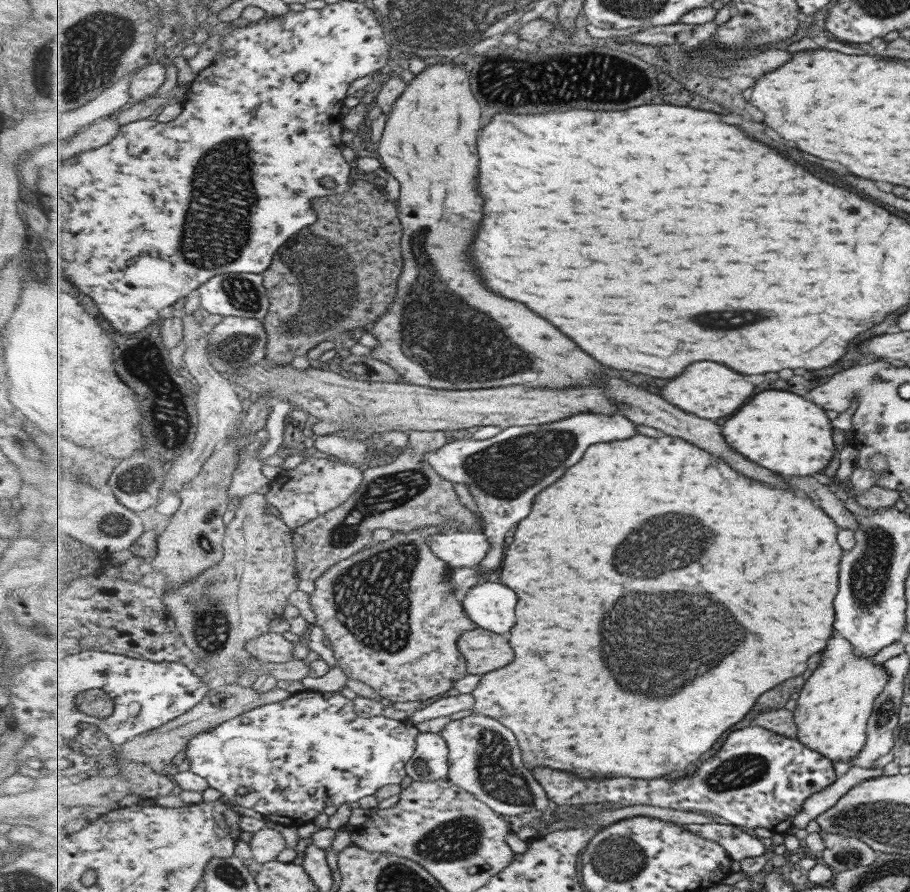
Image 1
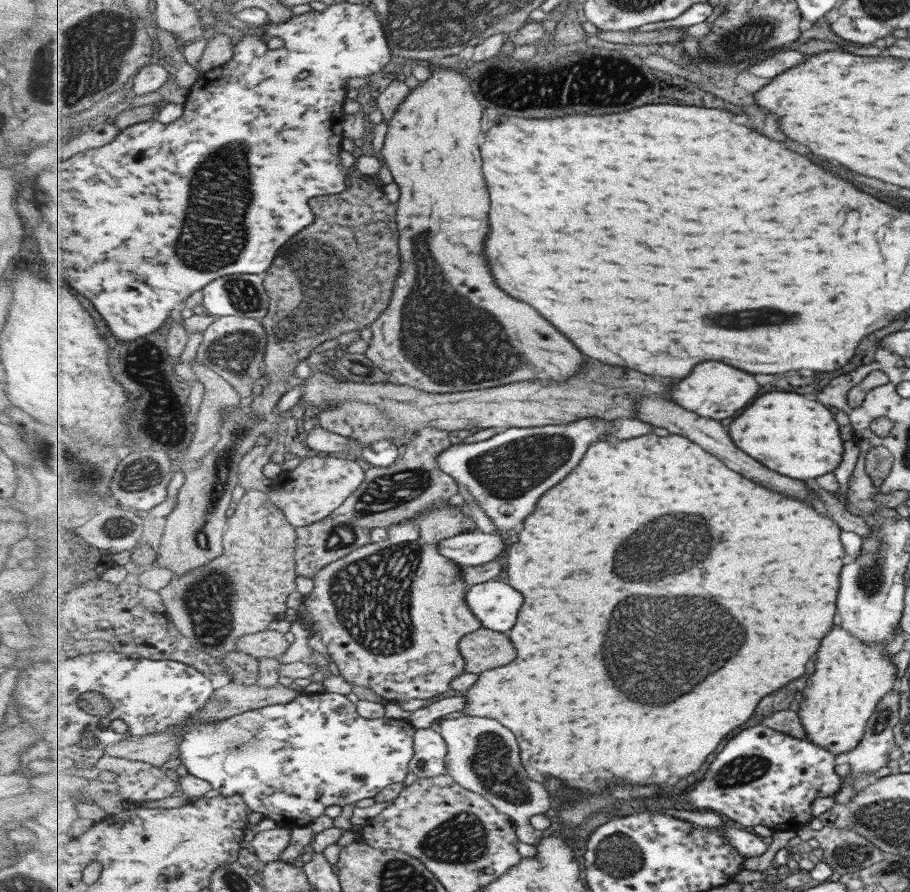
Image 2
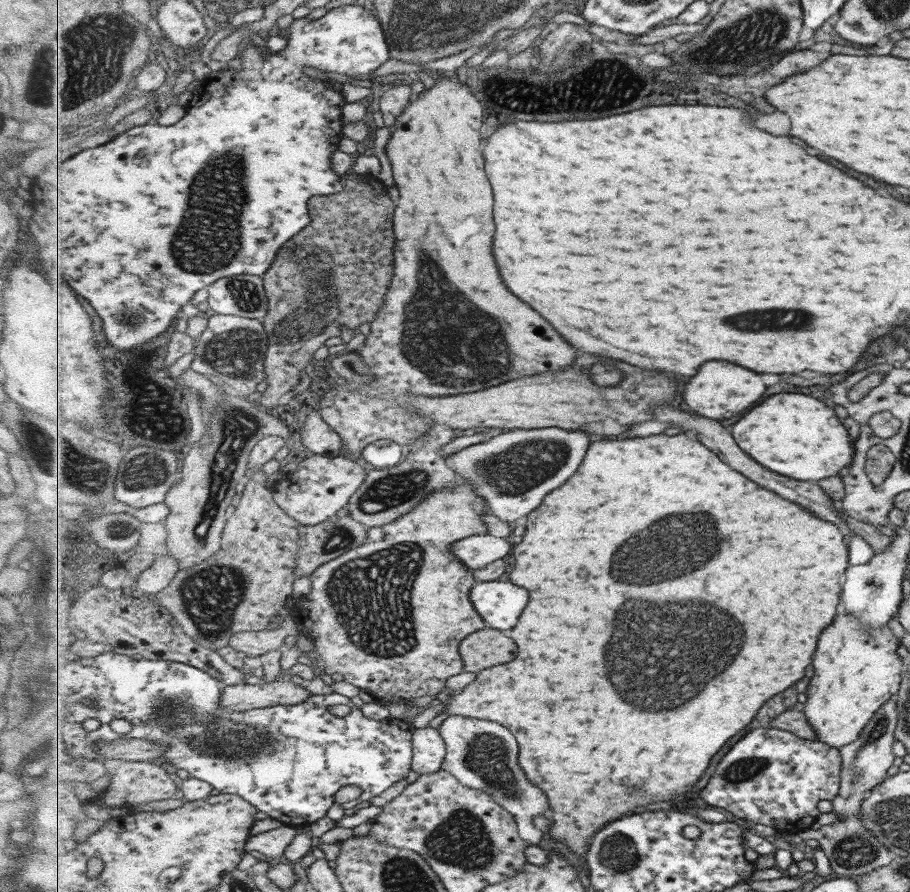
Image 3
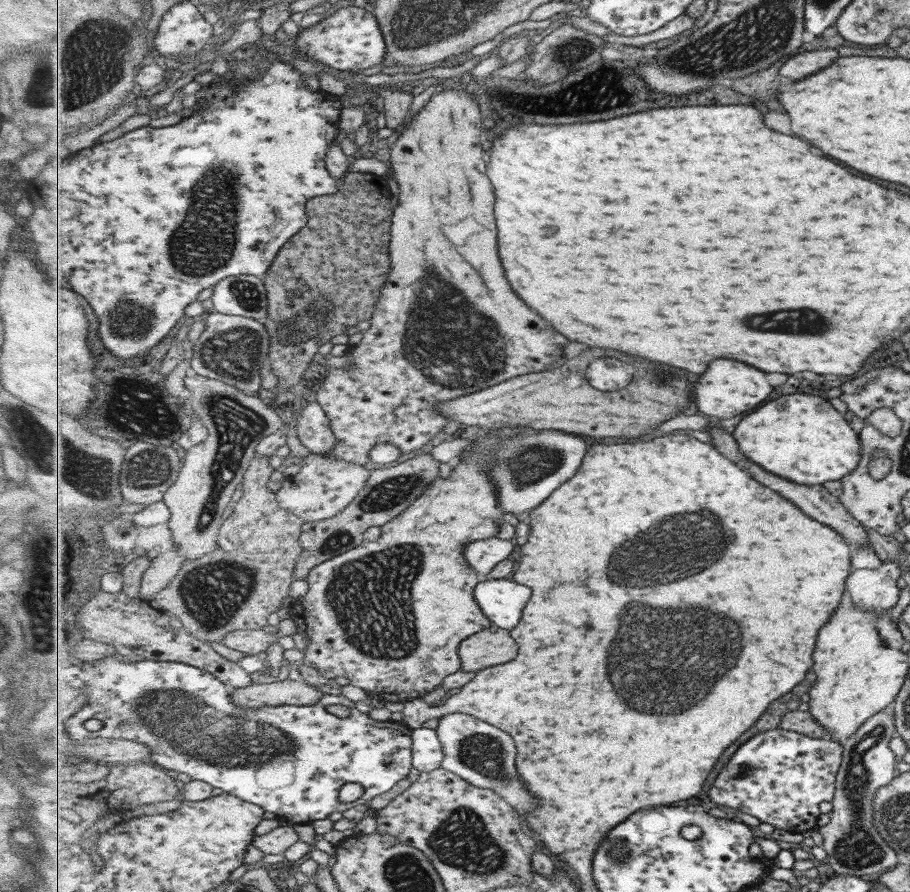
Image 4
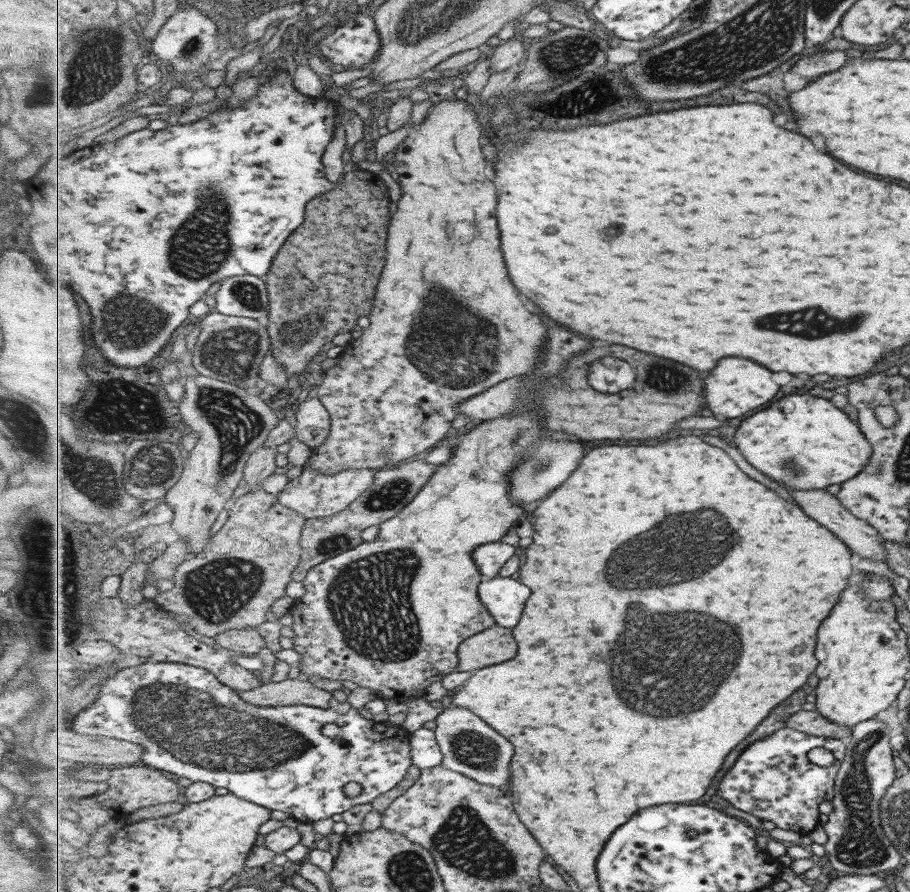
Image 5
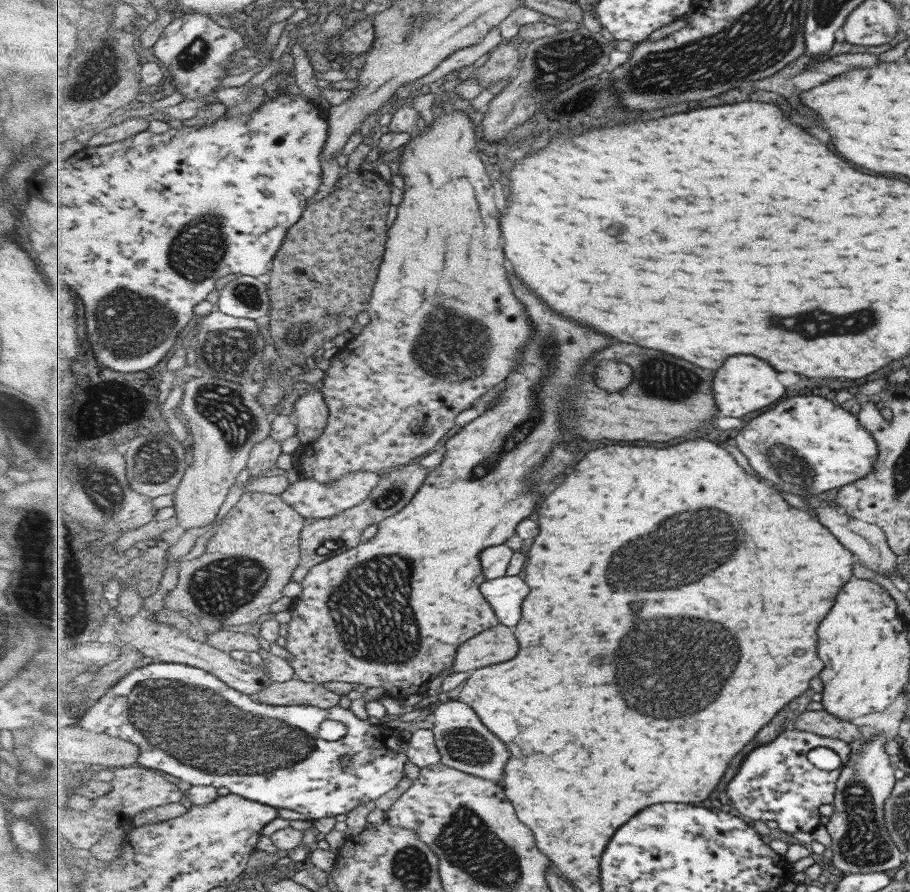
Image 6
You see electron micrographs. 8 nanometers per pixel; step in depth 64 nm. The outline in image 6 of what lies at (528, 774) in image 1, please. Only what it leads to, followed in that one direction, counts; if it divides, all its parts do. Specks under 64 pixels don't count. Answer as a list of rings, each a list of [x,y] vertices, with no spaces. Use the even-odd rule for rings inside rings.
[[[459,700],[438,702],[433,708],[432,728],[442,763],[450,768],[467,772],[473,776],[502,783],[503,768],[509,760],[507,746],[487,728],[478,712],[467,703]]]

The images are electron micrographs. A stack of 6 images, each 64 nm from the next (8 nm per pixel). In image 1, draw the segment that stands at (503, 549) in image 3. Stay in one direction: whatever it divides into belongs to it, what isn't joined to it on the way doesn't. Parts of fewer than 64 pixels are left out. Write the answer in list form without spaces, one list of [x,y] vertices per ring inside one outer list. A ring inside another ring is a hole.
[[[483,530],[444,533],[429,538],[429,545],[452,568],[477,567],[491,552],[491,541]]]

